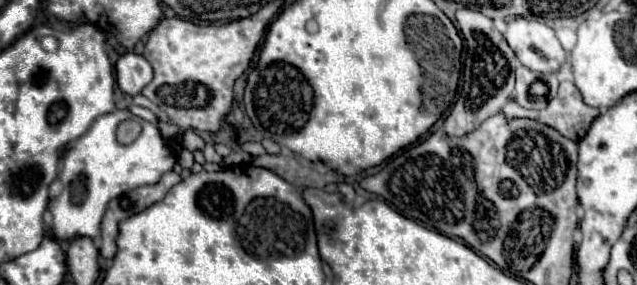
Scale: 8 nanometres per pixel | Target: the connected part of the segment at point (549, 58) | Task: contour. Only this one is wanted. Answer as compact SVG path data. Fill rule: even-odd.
M516 17L508 23L504 37L520 63L532 71L556 73L566 63L566 51L546 23Z

